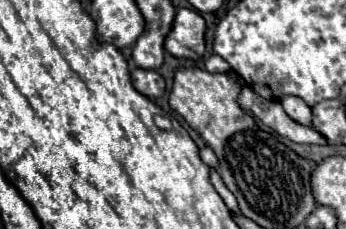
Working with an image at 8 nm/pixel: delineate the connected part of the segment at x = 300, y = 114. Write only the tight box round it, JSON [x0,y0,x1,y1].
[280,97,312,125]

